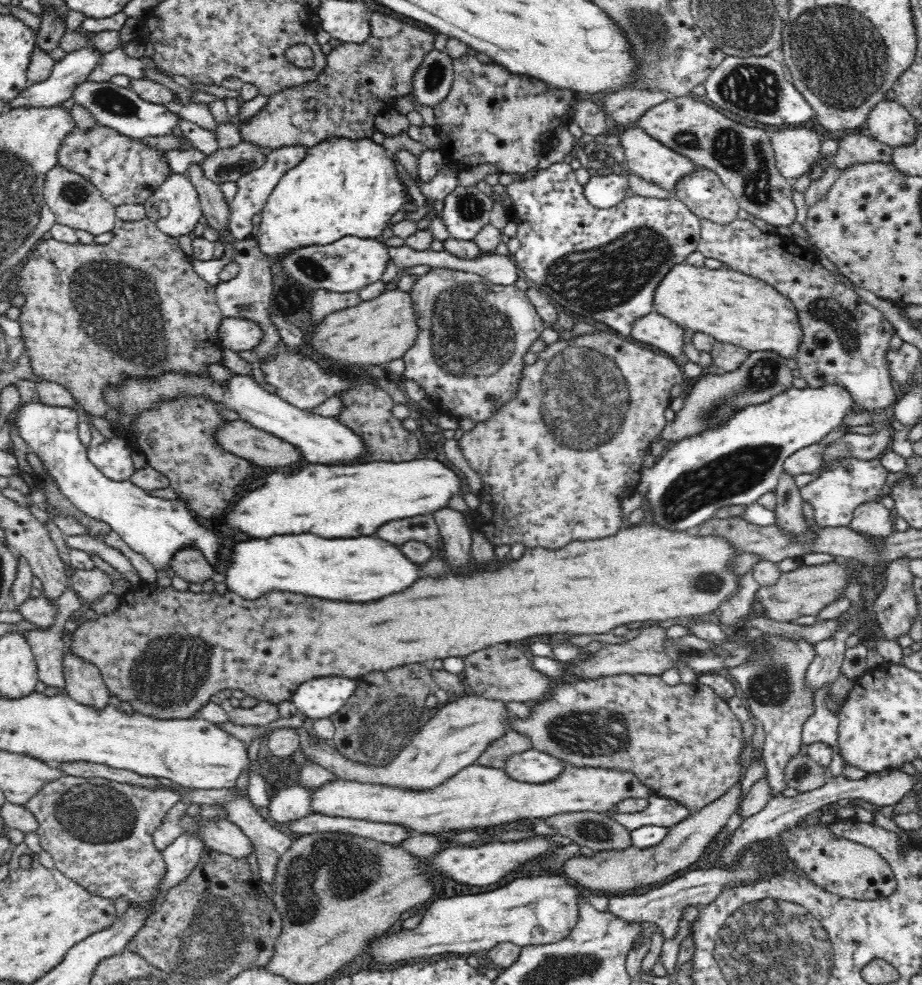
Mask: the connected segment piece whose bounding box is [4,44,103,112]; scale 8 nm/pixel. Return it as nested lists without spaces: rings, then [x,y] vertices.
[[[89,44],[55,62],[55,66],[46,82],[30,84],[16,99],[11,100],[4,108],[4,112],[16,106],[52,106],[60,104],[73,96],[75,88],[84,84],[87,77],[98,68],[103,54]]]

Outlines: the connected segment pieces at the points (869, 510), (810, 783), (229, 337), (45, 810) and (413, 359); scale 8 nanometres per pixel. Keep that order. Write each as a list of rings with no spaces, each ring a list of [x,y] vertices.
[[[875,499],[855,508],[849,527],[854,532],[871,536],[873,540],[882,540],[895,530],[890,516],[890,509],[884,507],[880,500]]]
[[[799,752],[796,756],[790,756],[784,766],[786,786],[801,793],[820,788],[829,776],[828,768],[820,766],[811,756]]]
[[[223,317],[219,326],[219,339],[226,349],[234,352],[253,350],[262,338],[260,325],[240,318]]]
[[[66,775],[61,779],[49,782],[36,796],[33,796],[25,807],[34,814],[38,819],[37,834],[41,841],[43,850],[47,850],[53,855],[55,867],[64,876],[70,878],[74,882],[82,885],[91,896],[98,896],[105,898],[105,900],[112,900],[115,902],[118,898],[125,898],[129,906],[141,910],[141,914],[152,914],[155,906],[158,905],[158,896],[161,896],[161,902],[165,899],[166,893],[162,893],[161,882],[165,879],[167,871],[166,861],[163,859],[163,854],[156,848],[153,841],[153,832],[160,824],[162,824],[165,816],[172,810],[173,806],[180,801],[185,800],[181,794],[169,789],[162,789],[161,791],[150,791],[148,789],[138,788],[134,785],[108,781],[102,778],[80,778]]]
[[[433,267],[433,270],[419,276],[417,283],[411,289],[417,323],[420,332],[414,346],[403,356],[406,370],[403,379],[415,380],[425,390],[427,400],[432,402],[438,412],[445,413],[452,418],[470,418],[477,424],[488,422],[498,414],[498,409],[507,405],[518,393],[519,384],[525,371],[524,355],[529,352],[530,347],[540,340],[540,335],[545,329],[543,318],[538,314],[536,307],[530,302],[528,295],[518,289],[516,285],[502,286],[492,284],[483,276],[471,272],[464,272],[444,267]]]

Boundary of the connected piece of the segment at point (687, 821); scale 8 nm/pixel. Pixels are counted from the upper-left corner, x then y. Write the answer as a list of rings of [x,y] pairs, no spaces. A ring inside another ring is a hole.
[[[736,783],[725,795],[722,795],[712,804],[691,813],[682,822],[669,828],[665,839],[660,844],[650,848],[636,848],[634,846],[624,850],[597,851],[595,856],[567,859],[562,868],[566,878],[572,878],[590,889],[598,889],[624,895],[627,891],[634,891],[643,886],[651,888],[664,883],[668,876],[675,872],[681,874],[685,868],[692,866],[700,860],[704,850],[710,846],[710,842],[716,838],[716,834],[726,826],[726,822],[740,802],[741,783]]]

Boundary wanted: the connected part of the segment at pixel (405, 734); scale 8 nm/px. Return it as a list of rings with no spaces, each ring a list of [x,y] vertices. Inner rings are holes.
[[[402,664],[384,671],[372,671],[358,678],[358,690],[346,704],[330,717],[335,726],[335,735],[329,742],[345,759],[370,766],[389,765],[410,744],[422,724],[424,701],[437,688],[430,675],[430,664]]]

